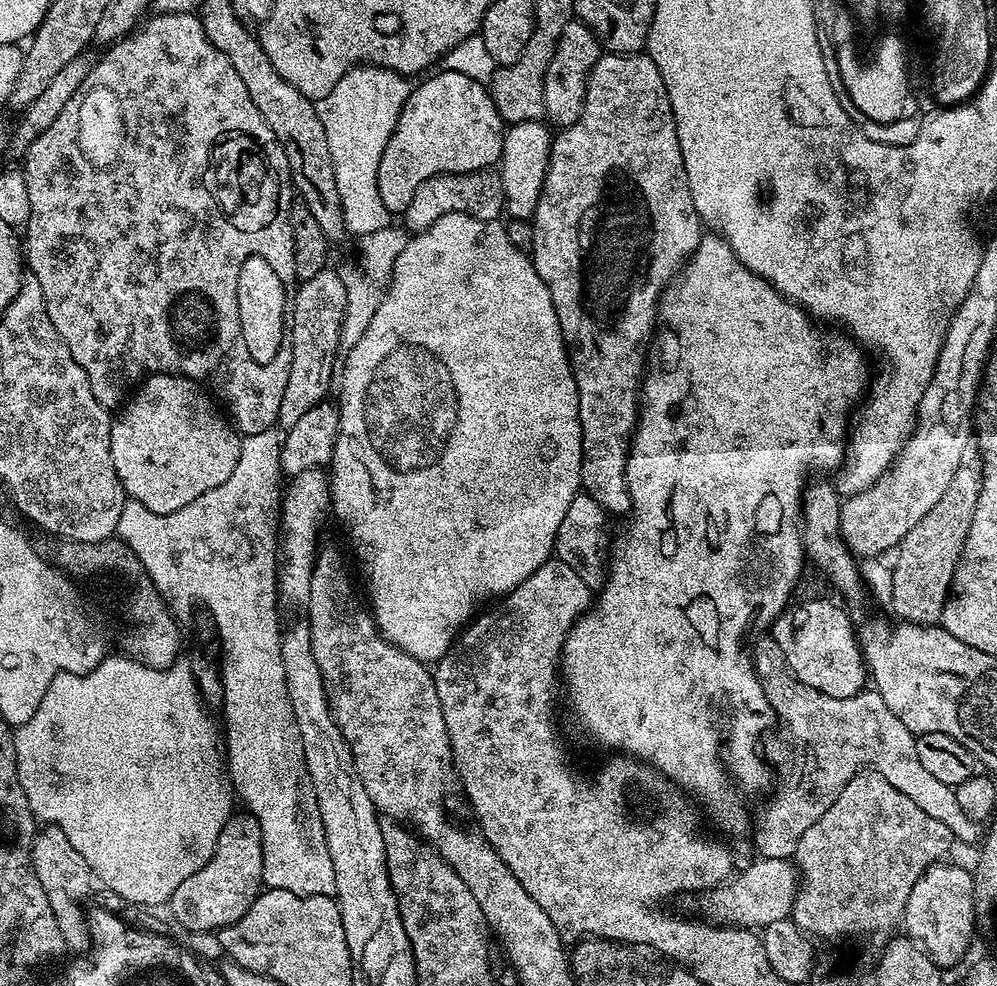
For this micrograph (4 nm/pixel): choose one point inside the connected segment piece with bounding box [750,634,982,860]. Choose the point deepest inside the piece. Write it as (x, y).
(836, 738)

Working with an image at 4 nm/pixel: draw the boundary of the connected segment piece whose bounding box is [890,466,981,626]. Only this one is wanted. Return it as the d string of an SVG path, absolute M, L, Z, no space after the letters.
M965 466L954 474L950 486L942 498L902 538L895 549L896 564L892 569L892 612L901 621L910 624L932 626L939 621L940 612L952 590L952 579L964 549L964 540L970 534L970 522L974 518L974 506L978 506L981 473Z

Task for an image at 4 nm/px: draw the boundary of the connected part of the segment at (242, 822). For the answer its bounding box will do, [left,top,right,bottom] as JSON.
[170,810,264,933]

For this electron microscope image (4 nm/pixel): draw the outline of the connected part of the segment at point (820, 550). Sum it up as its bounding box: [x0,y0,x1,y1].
[800,479,866,600]

